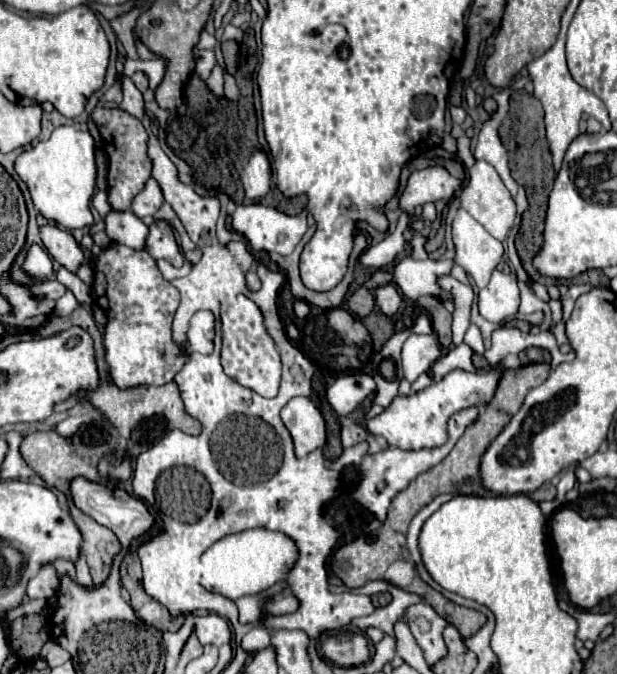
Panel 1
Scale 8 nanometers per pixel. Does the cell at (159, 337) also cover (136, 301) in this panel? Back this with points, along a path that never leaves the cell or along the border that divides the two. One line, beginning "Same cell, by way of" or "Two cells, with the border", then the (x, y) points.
Same cell, by way of (158, 324), (148, 306)

